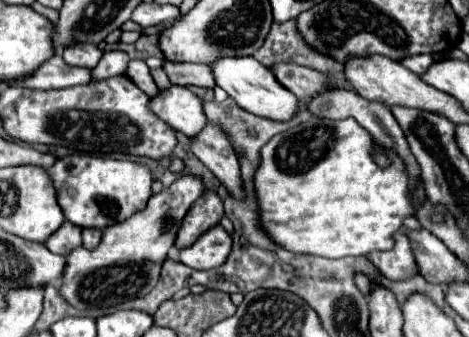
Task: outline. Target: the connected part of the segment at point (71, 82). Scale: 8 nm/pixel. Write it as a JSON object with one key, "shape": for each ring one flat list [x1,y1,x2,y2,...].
{"shape":[[56,54,50,60,46,60,32,74,32,78,18,80,16,84,26,86,26,88,36,88,36,90,56,90,56,88,90,84,90,82,92,82,92,70,82,70,78,66,66,66,66,62,62,62,62,56]]}

